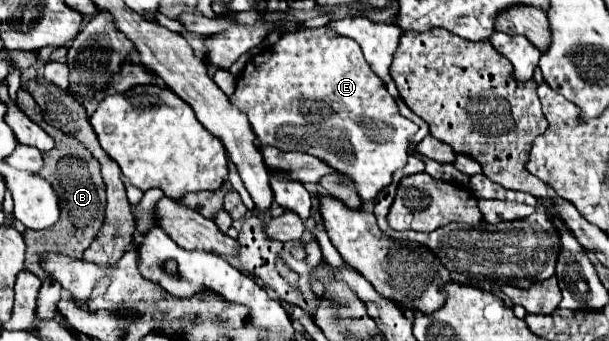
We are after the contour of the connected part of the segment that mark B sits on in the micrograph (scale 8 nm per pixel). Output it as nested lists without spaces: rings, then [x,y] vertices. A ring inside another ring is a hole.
[[[18,89],[18,99],[16,99],[18,107],[34,121],[38,123],[52,139],[54,139],[54,149],[50,149],[48,153],[44,153],[44,167],[56,171],[56,175],[44,175],[44,179],[48,179],[52,183],[52,189],[58,193],[58,197],[62,199],[62,211],[64,215],[60,215],[58,223],[44,229],[44,231],[28,231],[22,233],[24,243],[26,243],[26,261],[30,265],[30,259],[34,259],[34,265],[42,265],[42,255],[46,253],[58,253],[58,255],[68,255],[74,259],[82,259],[82,253],[88,249],[90,241],[94,241],[94,237],[98,235],[102,223],[104,223],[104,209],[106,209],[106,185],[102,181],[98,163],[94,161],[94,157],[88,153],[88,149],[84,145],[80,145],[80,141],[76,141],[74,137],[62,133],[60,129],[48,125],[40,113],[40,107],[36,105],[36,101],[30,97],[28,91]],[[62,161],[72,161],[74,165],[74,177],[62,177]]]

